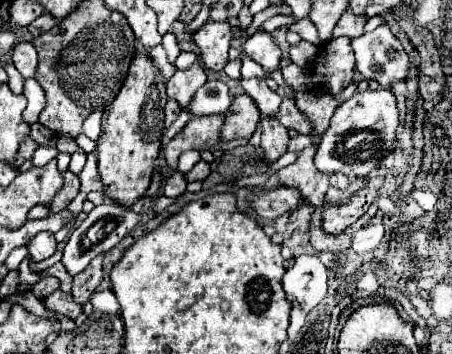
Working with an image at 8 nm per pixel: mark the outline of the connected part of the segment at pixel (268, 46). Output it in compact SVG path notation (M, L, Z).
M254 34L244 42L244 52L266 72L280 68L280 48L274 44L270 34Z

